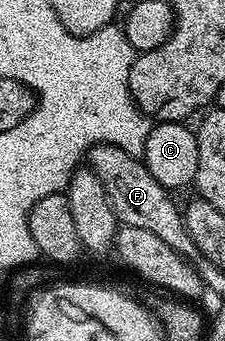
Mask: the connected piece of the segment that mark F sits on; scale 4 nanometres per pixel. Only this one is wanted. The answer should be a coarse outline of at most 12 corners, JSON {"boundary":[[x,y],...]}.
{"boundary":[[88,152],[119,224],[148,229],[194,261],[179,204],[139,156]]}

